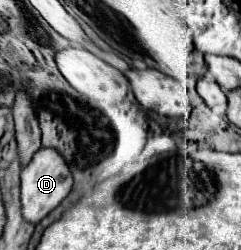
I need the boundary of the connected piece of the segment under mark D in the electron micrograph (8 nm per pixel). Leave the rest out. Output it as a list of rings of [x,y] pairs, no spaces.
[[[52,147],[38,149],[30,159],[30,163],[22,169],[22,215],[30,223],[42,221],[54,207],[58,207],[64,201],[70,189],[72,189],[72,173],[64,157]]]

